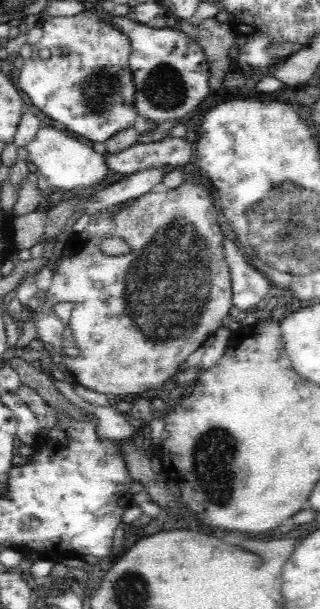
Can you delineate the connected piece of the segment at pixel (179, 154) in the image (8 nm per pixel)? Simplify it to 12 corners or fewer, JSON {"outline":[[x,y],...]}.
{"outline":[[192,138],[138,142],[106,165],[118,177],[184,167]]}

